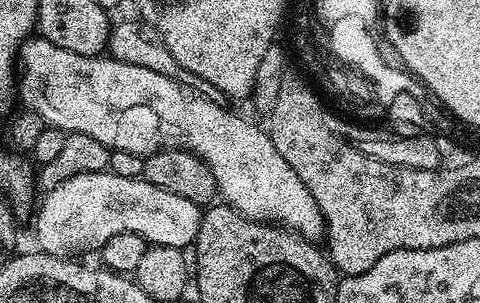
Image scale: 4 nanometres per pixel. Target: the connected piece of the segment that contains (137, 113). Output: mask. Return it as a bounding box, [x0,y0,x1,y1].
[20,41,324,242]

